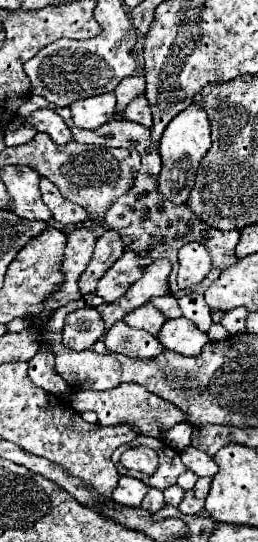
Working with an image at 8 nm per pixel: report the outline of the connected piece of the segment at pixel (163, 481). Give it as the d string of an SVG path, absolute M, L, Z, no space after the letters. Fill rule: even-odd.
M138 436L136 440L128 442L128 444L122 444L114 450L112 454L112 462L116 466L116 470L120 472L120 476L132 476L132 478L138 478L142 480L146 486L152 486L152 488L158 488L158 490L164 490L172 484L176 484L178 476L182 472L186 472L182 460L180 460L180 454L176 450L172 450L168 444L164 444L162 440L158 438L150 438L150 436ZM134 446L148 446L152 448L156 454L160 454L160 464L156 468L156 472L152 476L144 474L144 472L136 472L136 470L128 470L120 464L120 456L122 452L126 452L128 448L134 448Z

